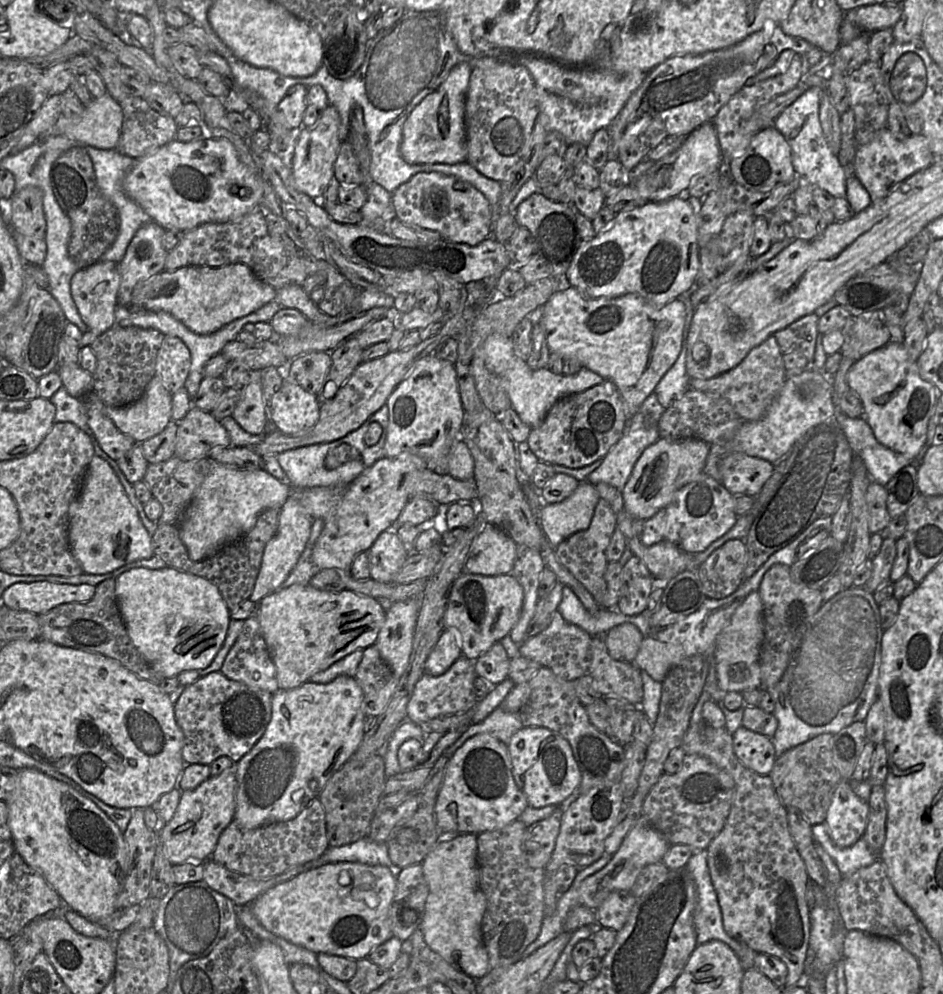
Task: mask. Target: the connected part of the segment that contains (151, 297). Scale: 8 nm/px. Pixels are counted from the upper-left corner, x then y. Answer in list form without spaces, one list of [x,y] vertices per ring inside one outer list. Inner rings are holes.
[[[243,263],[229,264],[220,267],[184,266],[174,271],[167,269],[139,282],[133,289],[130,307],[148,311],[164,311],[183,323],[188,329],[199,335],[208,335],[222,326],[256,311],[277,296],[277,290],[259,279]]]

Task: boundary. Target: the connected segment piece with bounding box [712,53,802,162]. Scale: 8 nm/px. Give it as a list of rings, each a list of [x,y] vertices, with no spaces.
[[[795,54],[788,70],[769,79],[760,81],[752,86],[744,85],[737,91],[727,103],[725,103],[712,119],[716,129],[717,140],[725,161],[739,156],[749,145],[751,138],[764,127],[764,121],[760,119],[757,109],[778,95],[794,89],[802,76],[802,56]]]

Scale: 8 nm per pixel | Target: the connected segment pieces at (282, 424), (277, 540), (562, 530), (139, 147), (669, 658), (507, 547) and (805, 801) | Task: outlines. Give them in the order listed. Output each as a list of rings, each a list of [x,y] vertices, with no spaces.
[[[284,379],[271,402],[274,429],[276,427],[287,435],[303,434],[317,423],[321,403],[315,394]]]
[[[293,492],[280,509],[277,531],[264,549],[260,570],[249,597],[250,601],[258,604],[264,597],[280,589],[305,549],[311,533],[312,520],[298,501],[296,492]]]
[[[582,481],[573,493],[561,502],[545,504],[540,508],[539,524],[549,544],[556,547],[572,534],[588,528],[599,499],[594,484]]]
[[[129,95],[119,105],[123,112],[121,135],[115,148],[119,153],[134,159],[142,158],[176,138],[179,127],[174,118],[156,111],[143,98]]]
[[[647,636],[643,638],[632,664],[662,683],[670,669],[686,657],[681,645],[658,641],[652,636]]]
[[[485,523],[474,538],[462,573],[498,576],[511,573],[517,557],[517,544],[502,529]]]
[[[833,734],[818,735],[778,757],[768,774],[782,804],[799,809],[812,826],[825,822],[833,793],[843,781],[833,762],[832,744]]]

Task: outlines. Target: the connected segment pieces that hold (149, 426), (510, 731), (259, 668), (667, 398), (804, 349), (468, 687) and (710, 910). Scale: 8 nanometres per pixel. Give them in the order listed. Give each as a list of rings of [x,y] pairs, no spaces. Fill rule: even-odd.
[[[154,375],[146,386],[142,396],[133,403],[122,407],[107,407],[106,414],[115,426],[136,442],[143,442],[161,433],[171,421],[172,394],[164,387],[161,378]]]
[[[498,707],[483,721],[469,725],[462,736],[442,755],[452,756],[468,739],[479,733],[488,733],[508,745],[513,734],[522,727],[524,726],[518,713],[507,712]]]
[[[254,613],[244,620],[243,629],[220,672],[228,679],[271,694],[279,690],[276,668]]]
[[[689,299],[686,301],[687,314],[683,330],[682,347],[676,362],[665,373],[655,388],[655,394],[660,404],[666,409],[673,402],[683,396],[689,388],[689,377],[686,372],[686,352],[687,338],[694,315],[694,310],[689,304]]]
[[[815,313],[805,315],[784,329],[778,330],[775,336],[783,353],[799,351],[809,361],[810,365],[815,355],[818,336],[819,317]]]
[[[463,655],[442,675],[432,676],[425,673],[416,683],[413,695],[408,703],[407,720],[424,726],[438,716],[470,711],[479,701],[474,693],[476,676],[474,661]]]
[[[707,849],[695,850],[686,864],[686,869],[691,873],[696,885],[693,923],[697,934],[697,944],[720,940],[739,955],[740,941],[730,937],[723,927],[721,908],[708,869]]]

